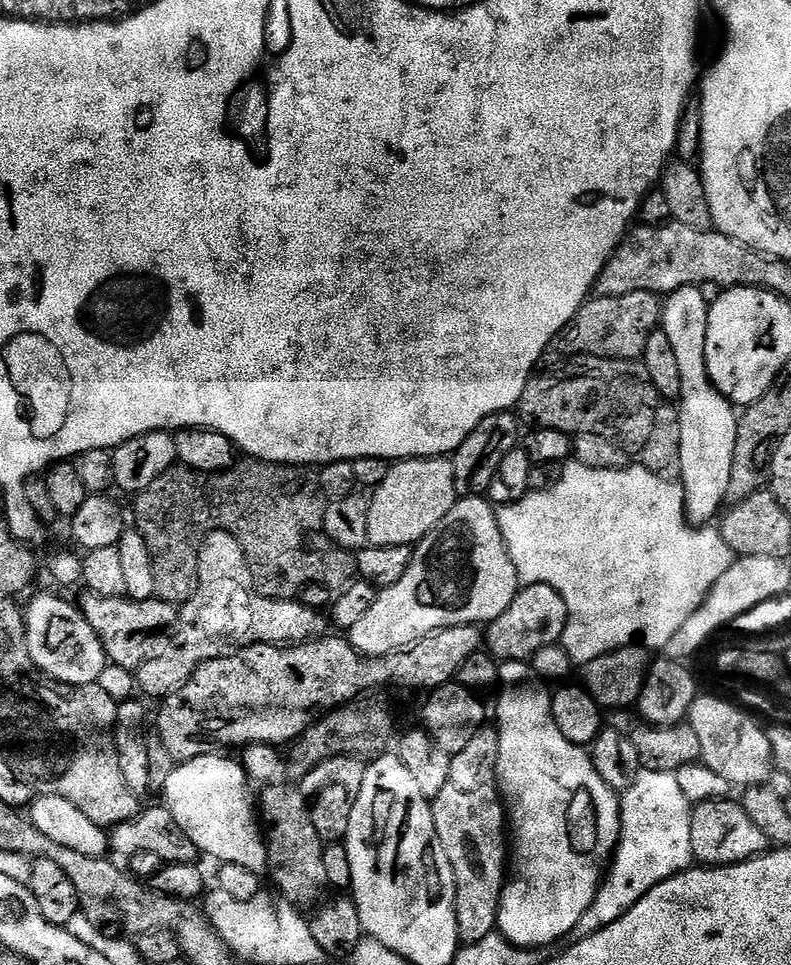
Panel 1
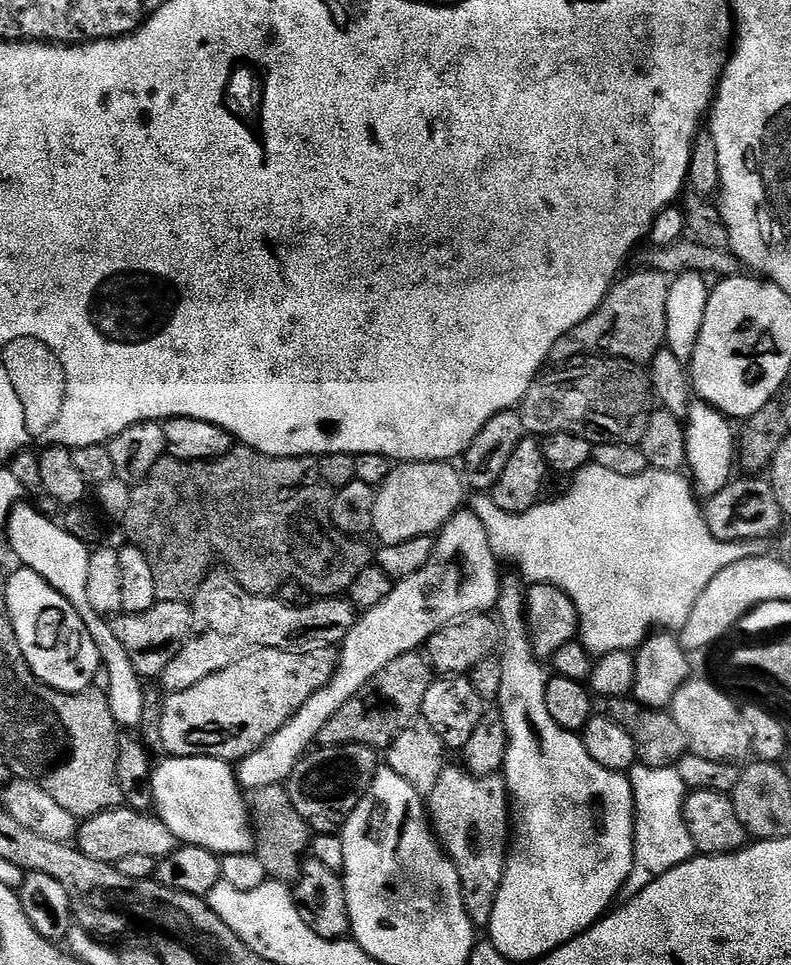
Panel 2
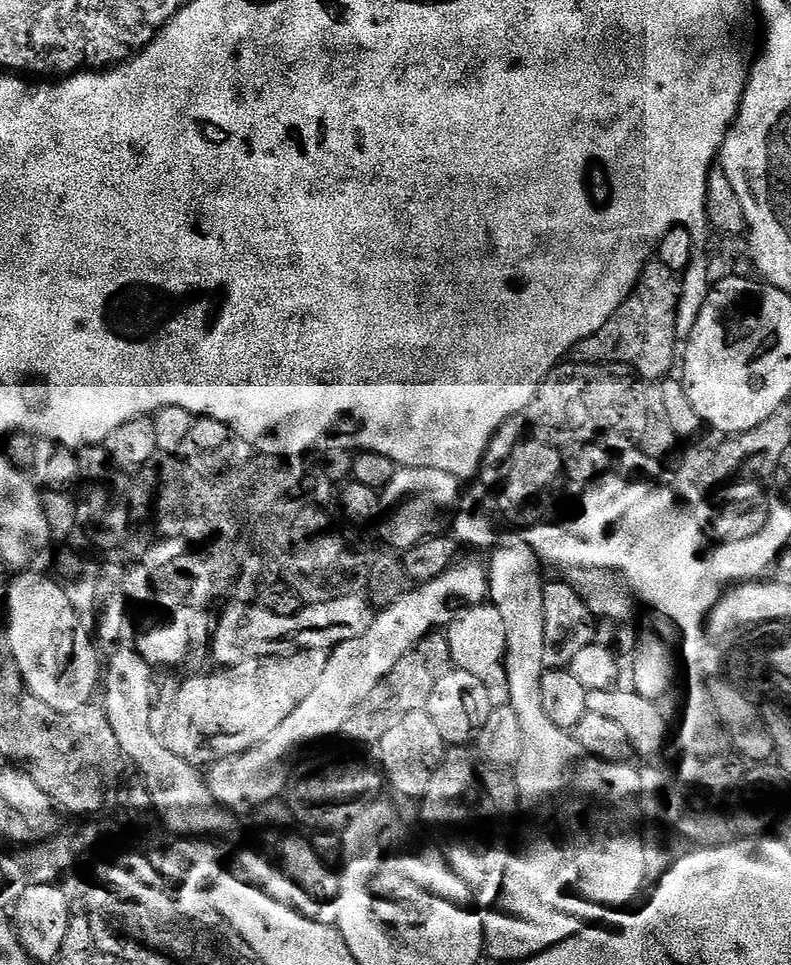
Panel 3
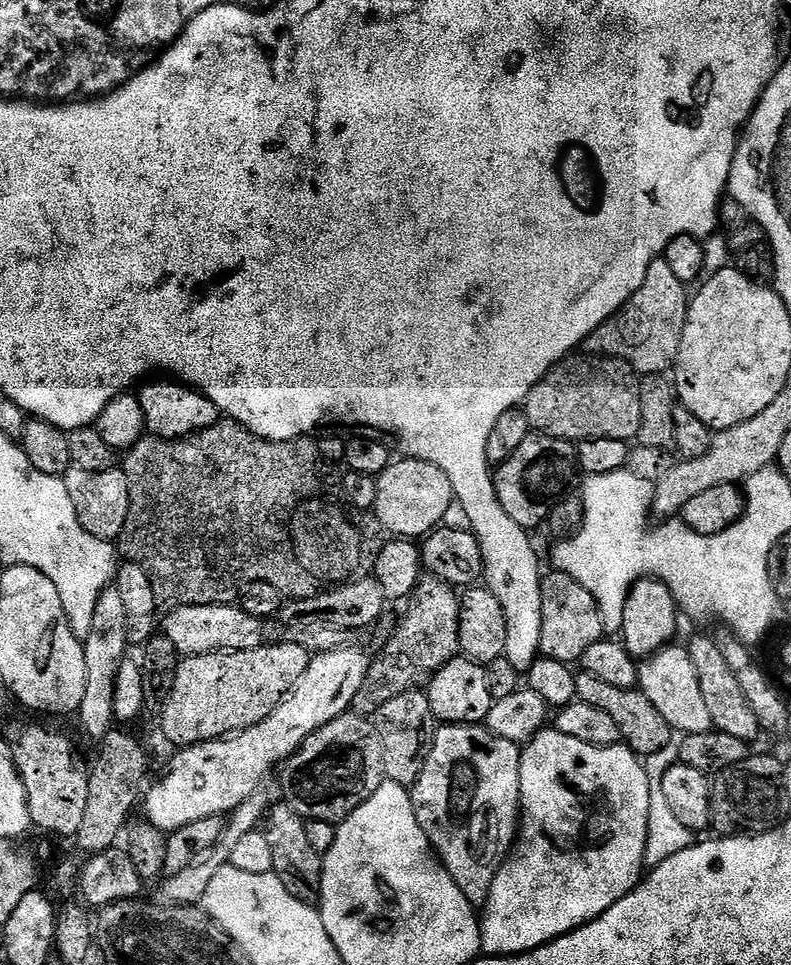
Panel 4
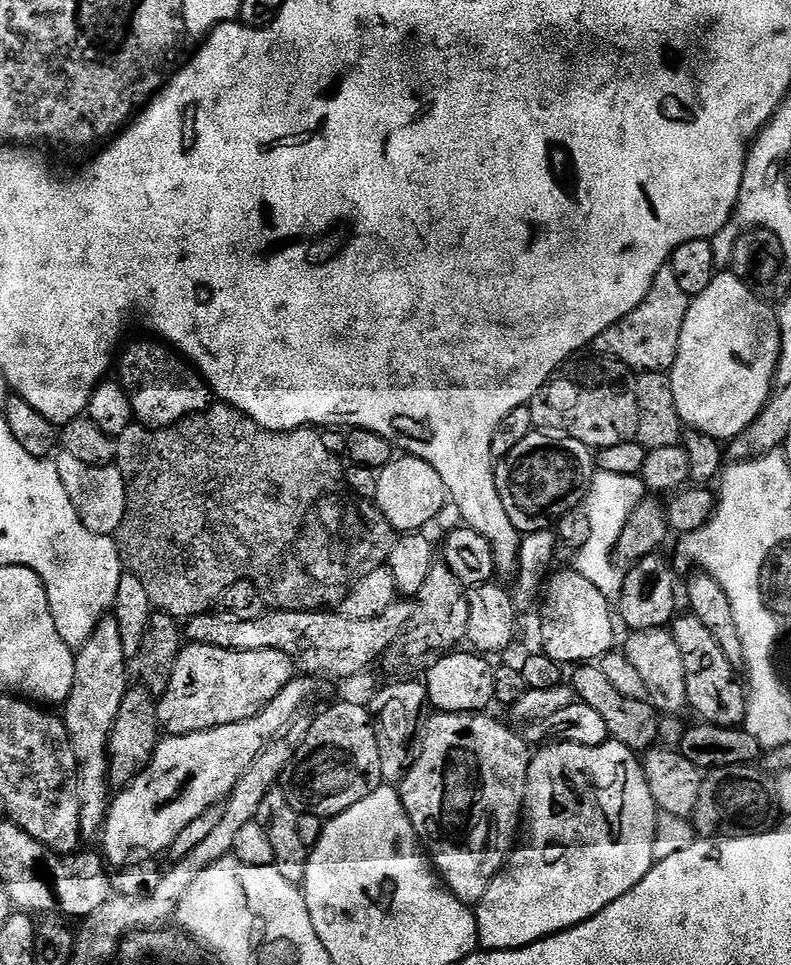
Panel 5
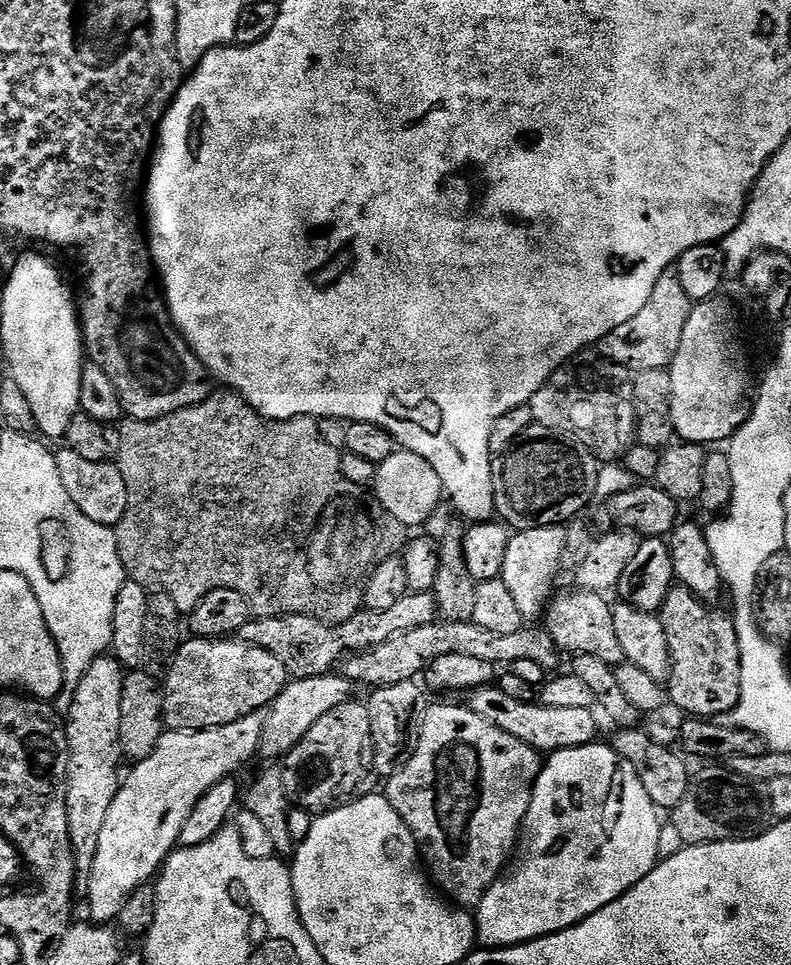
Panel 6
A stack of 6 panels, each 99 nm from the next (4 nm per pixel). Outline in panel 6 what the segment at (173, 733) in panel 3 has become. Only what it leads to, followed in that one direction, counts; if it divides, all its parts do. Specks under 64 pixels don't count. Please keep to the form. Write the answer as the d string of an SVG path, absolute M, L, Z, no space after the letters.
M189 638L181 643L176 657L167 669L168 681L163 681L164 726L177 732L197 732L203 728L226 726L238 722L251 712L267 709L272 699L284 689L290 677L284 664L278 662L274 654L257 648L255 644L245 644L236 638L201 639Z

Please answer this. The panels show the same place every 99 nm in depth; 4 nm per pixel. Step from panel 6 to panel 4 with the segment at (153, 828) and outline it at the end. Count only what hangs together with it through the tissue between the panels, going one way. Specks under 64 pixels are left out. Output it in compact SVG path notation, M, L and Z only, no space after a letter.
M338 646L333 650L324 650L319 654L321 656L313 655L309 659L308 665L306 666L306 674L302 674L302 678L298 678L298 682L289 692L287 698L283 700L281 704L275 708L268 717L266 717L262 722L258 722L254 726L250 726L245 730L245 732L238 732L230 736L224 737L222 740L211 740L210 742L202 742L201 744L192 744L188 748L179 749L175 754L176 757L168 764L168 769L160 776L160 781L153 786L152 789L149 787L147 791L143 793L142 796L142 809L144 808L143 819L147 823L153 824L158 831L165 834L171 834L178 831L182 826L190 826L190 822L202 822L202 818L210 818L211 816L222 816L227 817L234 811L238 806L242 806L242 802L246 802L246 798L250 798L250 794L254 794L261 787L260 784L272 771L275 773L278 766L283 765L284 761L289 760L299 748L304 745L306 738L310 738L310 734L314 734L314 730L318 730L322 726L326 726L326 722L334 722L334 718L338 718L343 712L349 711L353 707L352 699L355 701L359 697L362 686L365 680L368 679L368 670L370 667L370 661L368 661L368 656L364 652L359 652L356 648L348 648L349 646Z

